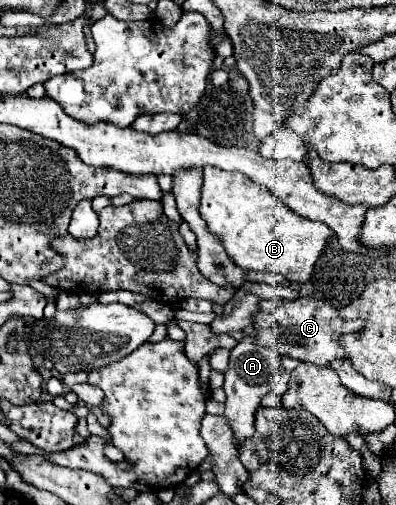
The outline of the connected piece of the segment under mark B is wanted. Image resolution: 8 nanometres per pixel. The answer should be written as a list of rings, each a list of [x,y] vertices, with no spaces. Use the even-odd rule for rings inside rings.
[[[205,168],[203,172],[199,214],[207,222],[207,228],[221,236],[227,254],[237,266],[257,272],[275,272],[297,286],[311,278],[313,268],[333,234],[323,222],[307,220],[289,210],[267,188],[257,186],[247,176],[219,168]]]

